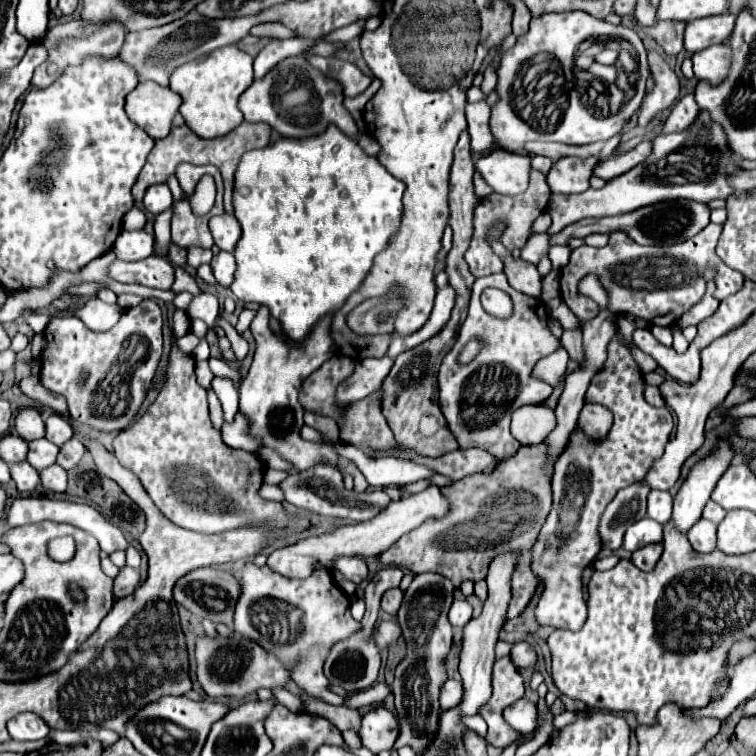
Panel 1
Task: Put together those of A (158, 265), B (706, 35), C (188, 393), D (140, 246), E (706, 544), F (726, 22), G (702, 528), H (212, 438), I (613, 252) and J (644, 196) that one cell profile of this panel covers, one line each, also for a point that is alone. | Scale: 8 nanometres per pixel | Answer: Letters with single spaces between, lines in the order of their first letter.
A
B F
C H
D
E G
I
J

